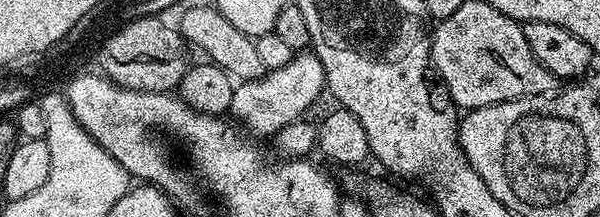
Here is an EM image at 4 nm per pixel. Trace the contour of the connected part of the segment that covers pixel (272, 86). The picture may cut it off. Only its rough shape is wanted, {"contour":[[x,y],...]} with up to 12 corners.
{"contour":[[319,57],[233,88],[231,115],[272,137],[325,90]]}

